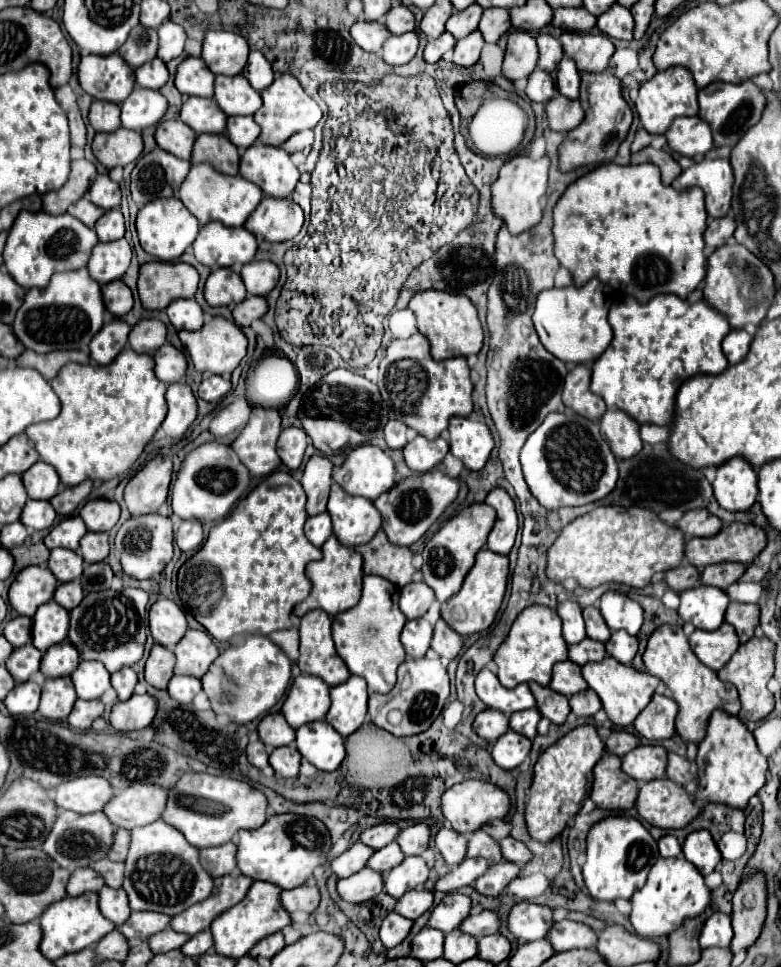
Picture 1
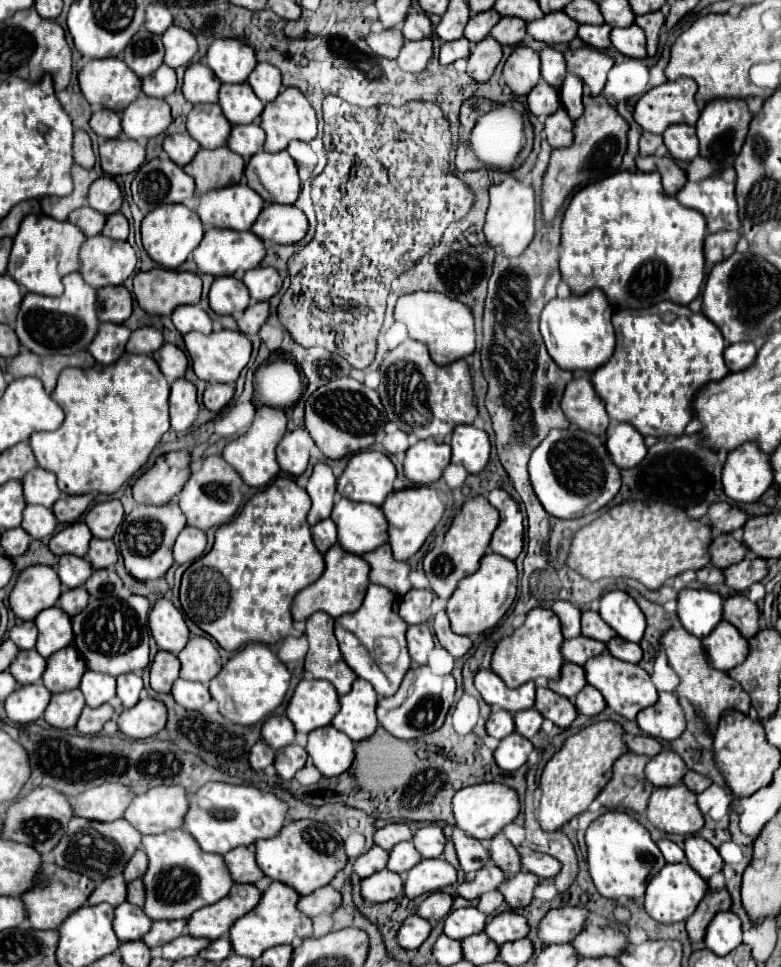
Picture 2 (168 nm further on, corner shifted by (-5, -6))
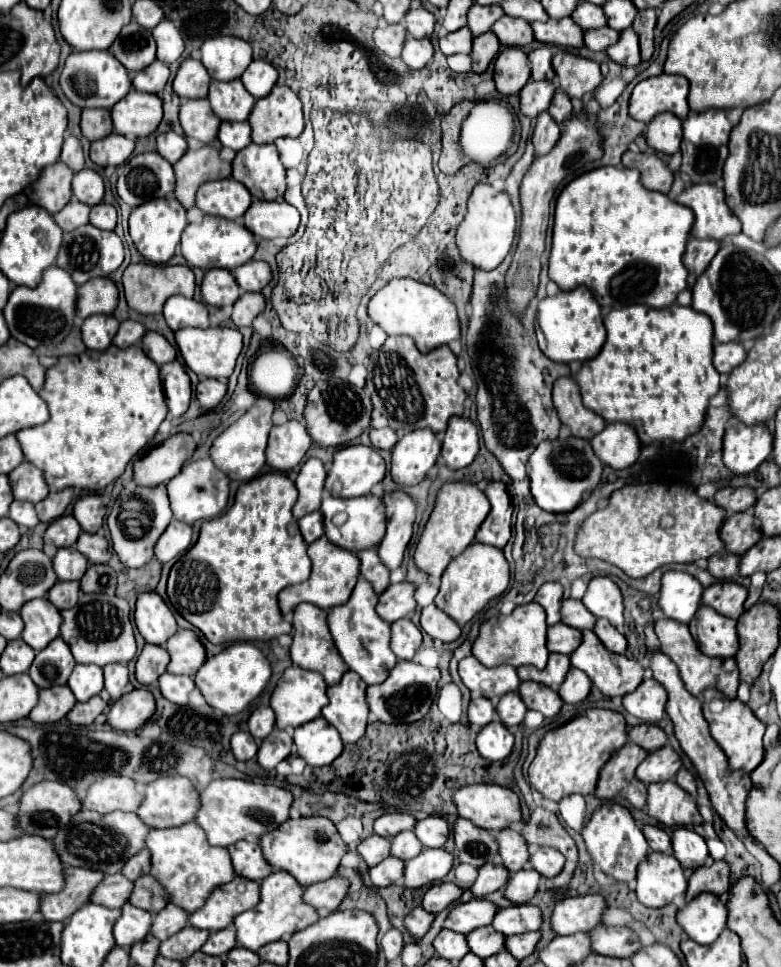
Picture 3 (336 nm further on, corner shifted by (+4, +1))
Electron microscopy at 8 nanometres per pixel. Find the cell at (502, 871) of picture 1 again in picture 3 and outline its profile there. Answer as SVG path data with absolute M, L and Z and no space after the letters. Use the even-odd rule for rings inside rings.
M523 868L517 874L511 874L509 882L503 888L505 898L511 900L513 904L527 904L537 892L539 878L541 874L535 872L533 868Z

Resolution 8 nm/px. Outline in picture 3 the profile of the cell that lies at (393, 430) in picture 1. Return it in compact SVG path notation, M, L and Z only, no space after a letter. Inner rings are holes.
M381 428L381 430L371 430L371 444L373 448L383 448L391 450L397 444L397 434L393 428Z

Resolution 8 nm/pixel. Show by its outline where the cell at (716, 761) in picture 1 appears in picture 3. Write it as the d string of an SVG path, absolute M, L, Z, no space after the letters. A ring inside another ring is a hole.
M713 688L705 690L705 704L703 704L703 716L705 720L709 722L709 728L711 728L711 736L715 738L715 742L721 746L721 750L727 754L727 760L729 760L729 768L731 770L745 770L747 774L751 774L765 758L765 750L763 750L763 734L765 734L765 724L761 720L755 718L755 714L751 712L751 708L747 704L743 704L741 700L729 700L729 698L723 698L725 700L725 708L723 712L719 714L713 714L709 710L709 702L721 694Z

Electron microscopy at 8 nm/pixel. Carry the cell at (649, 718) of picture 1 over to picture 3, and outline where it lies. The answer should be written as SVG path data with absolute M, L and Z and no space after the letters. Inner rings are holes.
M643 680L641 686L623 696L623 706L629 714L645 724L657 724L665 716L667 692L657 680Z

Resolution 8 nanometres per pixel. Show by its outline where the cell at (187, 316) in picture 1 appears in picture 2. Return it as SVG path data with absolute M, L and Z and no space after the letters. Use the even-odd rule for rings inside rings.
M180 305L172 313L172 321L182 335L186 335L188 331L200 331L204 335L212 333L212 321L208 313L198 305Z

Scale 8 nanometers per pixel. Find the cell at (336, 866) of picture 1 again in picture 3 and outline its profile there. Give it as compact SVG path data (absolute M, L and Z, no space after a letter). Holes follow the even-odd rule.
M373 834L373 836L365 838L365 840L359 844L357 852L359 852L359 856L367 862L367 866L371 868L371 866L379 864L381 860L385 860L385 858L389 856L389 848L391 848L391 840L389 840L389 838L381 838L381 836Z

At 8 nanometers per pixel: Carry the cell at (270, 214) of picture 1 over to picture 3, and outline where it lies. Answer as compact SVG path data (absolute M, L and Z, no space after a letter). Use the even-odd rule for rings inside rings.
M257 200L245 212L245 226L259 238L289 238L299 226L299 212L287 202Z

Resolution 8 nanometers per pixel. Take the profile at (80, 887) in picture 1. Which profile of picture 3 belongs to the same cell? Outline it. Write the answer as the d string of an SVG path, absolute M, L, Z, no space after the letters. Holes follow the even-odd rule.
M117 872L101 880L101 884L91 894L91 902L103 904L109 908L121 908L121 904L129 900L131 890L133 890L133 882L127 880L121 872Z

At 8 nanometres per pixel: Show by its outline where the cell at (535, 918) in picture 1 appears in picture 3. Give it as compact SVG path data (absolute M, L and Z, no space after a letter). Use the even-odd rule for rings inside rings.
M599 894L589 896L567 896L559 900L551 914L551 928L559 936L589 932L601 922L601 914L605 910L605 900Z

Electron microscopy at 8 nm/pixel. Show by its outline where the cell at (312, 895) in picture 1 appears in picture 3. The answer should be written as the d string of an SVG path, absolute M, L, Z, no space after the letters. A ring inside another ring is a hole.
M329 878L319 884L311 884L303 892L303 900L313 906L313 908L327 908L327 910L337 910L341 900L345 898L349 888L349 882L343 878Z

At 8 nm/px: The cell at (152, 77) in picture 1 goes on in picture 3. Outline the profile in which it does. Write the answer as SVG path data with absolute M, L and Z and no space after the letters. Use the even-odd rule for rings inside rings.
M155 60L151 66L147 66L145 70L137 72L133 76L133 88L139 90L139 92L153 92L153 94L157 94L157 92L163 90L167 80L169 80L167 64Z

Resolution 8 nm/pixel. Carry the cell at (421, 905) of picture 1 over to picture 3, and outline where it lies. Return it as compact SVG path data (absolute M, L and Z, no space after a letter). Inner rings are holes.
M437 882L433 884L421 900L421 906L425 910L429 910L431 914L437 914L441 910L445 910L453 900L457 900L463 894L463 890L451 882Z

